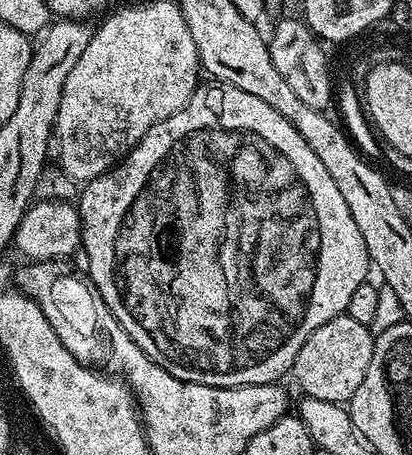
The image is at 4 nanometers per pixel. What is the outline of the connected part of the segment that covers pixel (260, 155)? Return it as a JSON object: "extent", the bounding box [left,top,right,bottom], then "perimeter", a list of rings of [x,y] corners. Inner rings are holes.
{"extent":[76,83,372,389],"perimeter":[[[210,83],[207,89],[206,86],[199,87],[183,109],[149,129],[124,160],[104,175],[85,182],[77,194],[76,204],[82,220],[80,249],[83,254],[86,252],[89,280],[120,327],[128,331],[136,347],[140,347],[152,363],[164,367],[164,371],[176,375],[176,379],[217,389],[268,385],[282,379],[278,377],[285,373],[287,376],[293,370],[300,347],[304,347],[304,339],[308,339],[316,327],[324,327],[324,323],[345,314],[356,287],[367,284],[366,272],[372,269],[364,247],[364,235],[360,235],[360,227],[356,227],[356,219],[352,219],[344,195],[340,195],[336,183],[332,183],[332,175],[328,175],[324,163],[316,159],[316,151],[308,147],[300,131],[296,131],[280,111],[268,107],[264,99],[256,99],[256,95],[248,95],[248,91],[240,91],[240,87],[231,85]]]}

